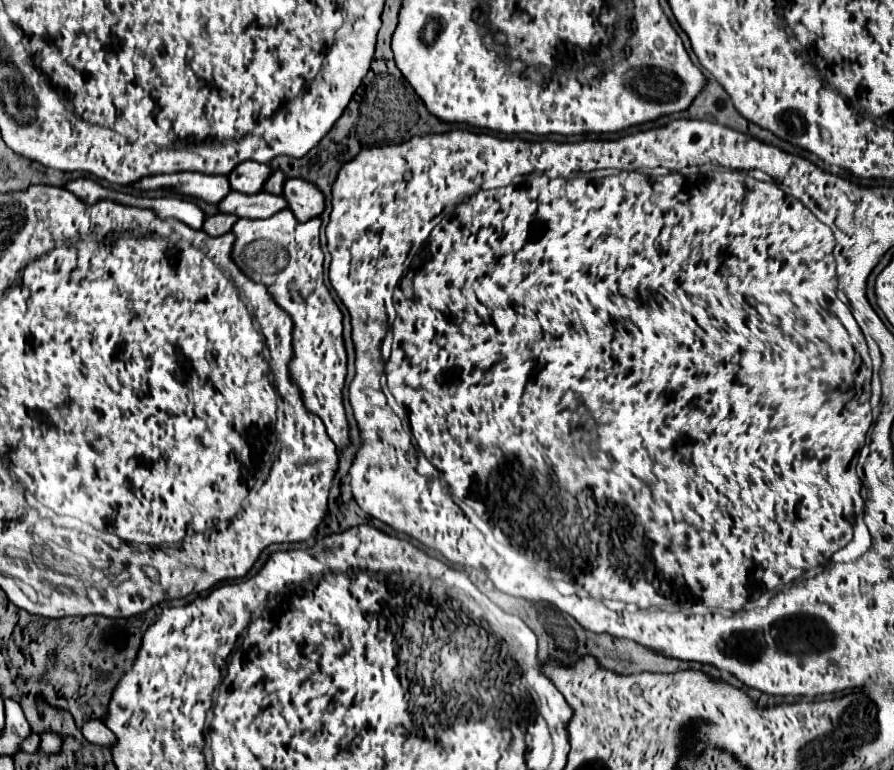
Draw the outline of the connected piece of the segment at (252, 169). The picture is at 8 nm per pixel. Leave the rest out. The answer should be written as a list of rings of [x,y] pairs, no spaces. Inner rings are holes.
[[[241,162],[227,178],[231,182],[231,188],[243,194],[257,194],[263,190],[265,180],[273,174],[269,164],[259,164],[259,162]]]

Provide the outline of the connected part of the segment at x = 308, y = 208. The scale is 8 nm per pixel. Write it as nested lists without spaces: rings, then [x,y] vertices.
[[[289,178],[283,188],[283,196],[289,202],[289,208],[293,210],[295,218],[299,222],[307,222],[311,218],[321,216],[325,210],[325,196],[323,192],[301,178]]]

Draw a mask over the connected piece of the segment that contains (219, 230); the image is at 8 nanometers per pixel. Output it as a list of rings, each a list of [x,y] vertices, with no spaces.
[[[215,214],[215,216],[209,216],[203,224],[203,230],[209,234],[209,236],[221,236],[221,234],[227,234],[231,232],[233,224],[237,222],[239,218],[233,216],[233,214]]]

